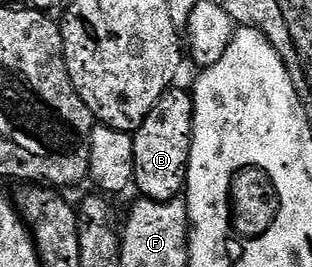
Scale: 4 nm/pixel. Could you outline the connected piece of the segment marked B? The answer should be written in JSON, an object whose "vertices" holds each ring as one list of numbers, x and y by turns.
{"vertices":[[170,88,151,108,147,120,133,131,133,186,142,198,172,202,182,197,193,143,193,95,188,89]]}

